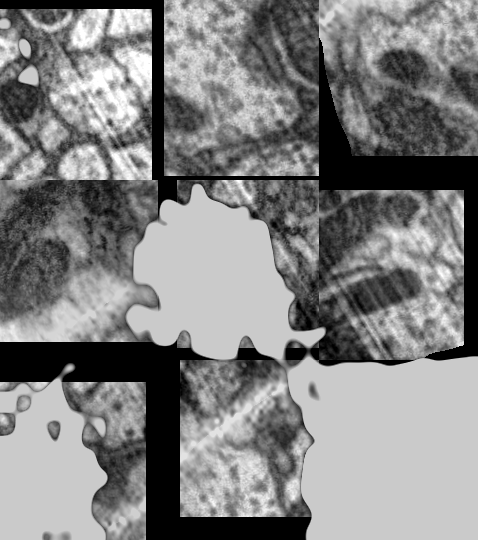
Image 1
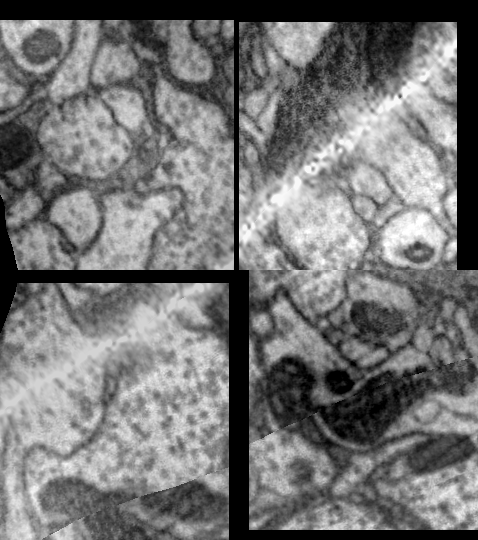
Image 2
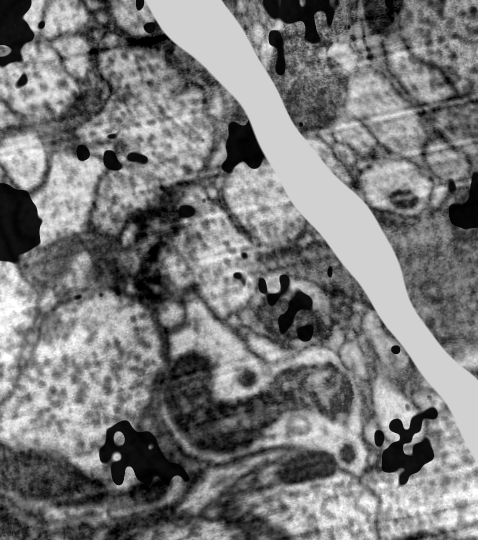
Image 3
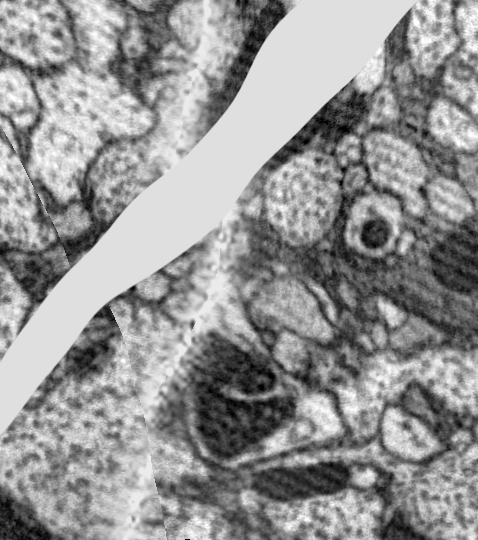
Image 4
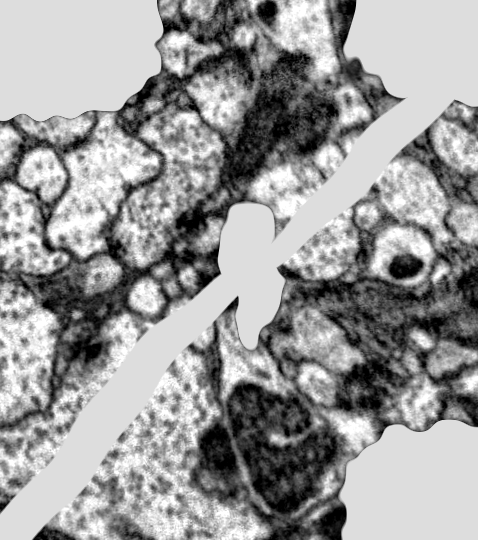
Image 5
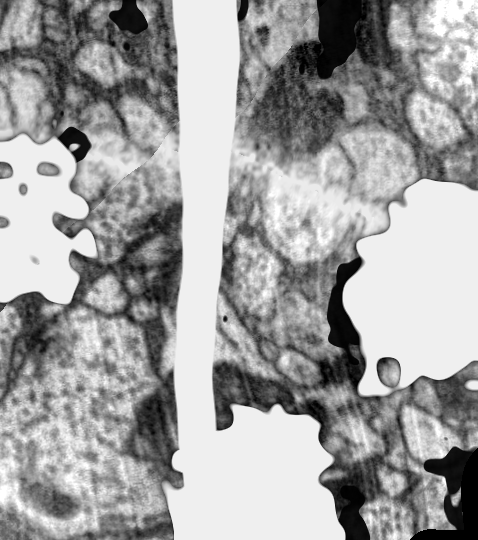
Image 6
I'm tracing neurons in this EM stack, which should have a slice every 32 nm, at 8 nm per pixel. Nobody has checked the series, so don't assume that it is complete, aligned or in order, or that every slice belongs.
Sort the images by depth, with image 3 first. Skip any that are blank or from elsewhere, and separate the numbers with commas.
3, 2, 1, 6, 5, 4

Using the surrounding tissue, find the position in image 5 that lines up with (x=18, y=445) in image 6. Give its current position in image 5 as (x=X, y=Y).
(x=100, y=483)

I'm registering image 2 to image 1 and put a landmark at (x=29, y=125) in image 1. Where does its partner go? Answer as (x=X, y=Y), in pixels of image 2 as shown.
(x=18, y=170)

